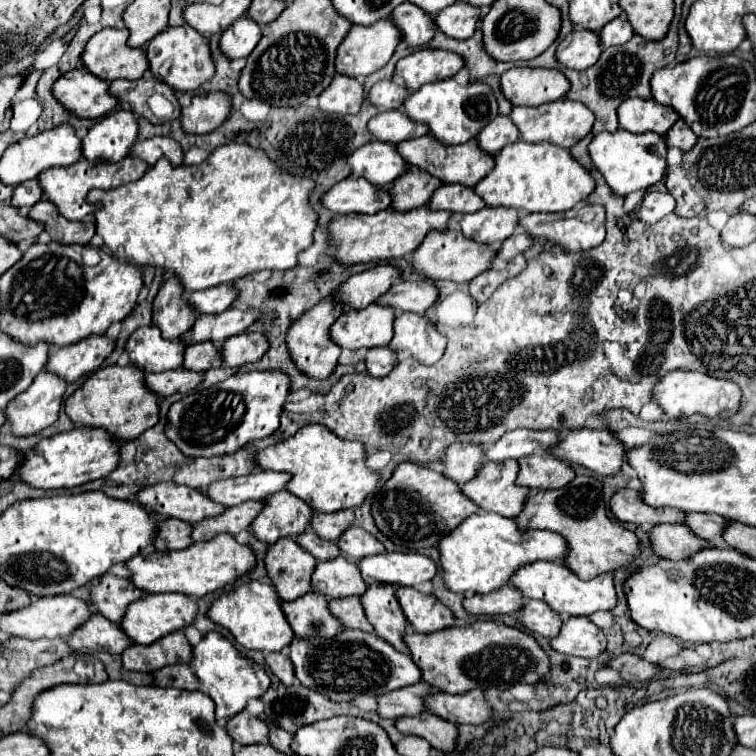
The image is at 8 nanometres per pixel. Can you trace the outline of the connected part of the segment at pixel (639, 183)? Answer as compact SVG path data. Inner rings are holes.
M625 129L617 131L601 131L593 137L589 145L591 159L595 167L603 173L605 181L617 195L629 195L639 189L647 189L655 183L659 183L665 177L667 169L667 143L663 135L657 135L653 131L649 133L629 133Z

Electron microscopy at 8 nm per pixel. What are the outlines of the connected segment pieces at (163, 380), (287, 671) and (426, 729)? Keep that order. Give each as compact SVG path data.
M171 369L165 373L147 373L145 383L151 391L155 391L161 397L173 395L173 393L189 393L203 381L203 373L189 371L189 369Z
M287 651L279 653L265 653L265 663L269 665L271 673L285 685L293 685L295 675L293 675L293 663L289 663Z
M423 711L415 717L399 717L395 721L395 727L403 735L417 735L417 737L427 739L431 743L431 747L435 747L443 753L447 753L455 747L457 727L428 711Z

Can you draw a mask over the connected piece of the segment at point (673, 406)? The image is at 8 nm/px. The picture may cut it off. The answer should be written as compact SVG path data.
M675 369L657 381L657 385L653 387L653 401L665 411L669 419L689 417L693 413L699 413L705 417L715 417L715 415L729 417L737 413L737 407L741 401L741 389L737 389L735 383L729 383L725 379L713 379L705 373Z

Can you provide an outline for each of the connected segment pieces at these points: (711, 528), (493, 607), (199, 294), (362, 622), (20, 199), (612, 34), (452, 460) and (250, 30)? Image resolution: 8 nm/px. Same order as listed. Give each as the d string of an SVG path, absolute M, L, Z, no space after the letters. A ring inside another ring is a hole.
M687 513L685 525L703 541L713 541L721 537L721 525L729 523L727 519L721 519L721 515L709 515L709 513Z
M509 583L485 595L469 593L463 599L463 609L469 615L513 615L517 607L523 607L523 599Z
M211 287L209 291L193 291L189 295L191 305L199 315L203 313L221 313L233 305L239 297L239 289L235 287Z
M349 597L349 599L329 599L329 613L333 617L337 617L337 621L343 627L353 627L353 629L361 629L361 631L373 631L373 627L369 627L365 615L363 615L363 607L359 603L359 597Z
M29 179L29 181L21 183L21 185L17 185L11 203L15 207L19 207L19 209L31 209L41 197L43 197L43 189L41 189L39 181L37 179Z
M617 17L617 19L613 19L613 23L607 23L601 29L599 35L601 35L603 49L607 49L607 47L613 47L613 45L627 43L635 35L635 31L633 31L631 23L625 17Z
M453 443L443 453L443 475L453 479L455 483L467 483L473 479L473 473L477 473L477 467L481 467L481 447L473 443Z
M249 15L237 19L237 23L233 23L223 35L221 35L221 51L229 57L229 59L239 59L239 57L247 57L253 47L259 43L263 31L261 25L251 19Z

